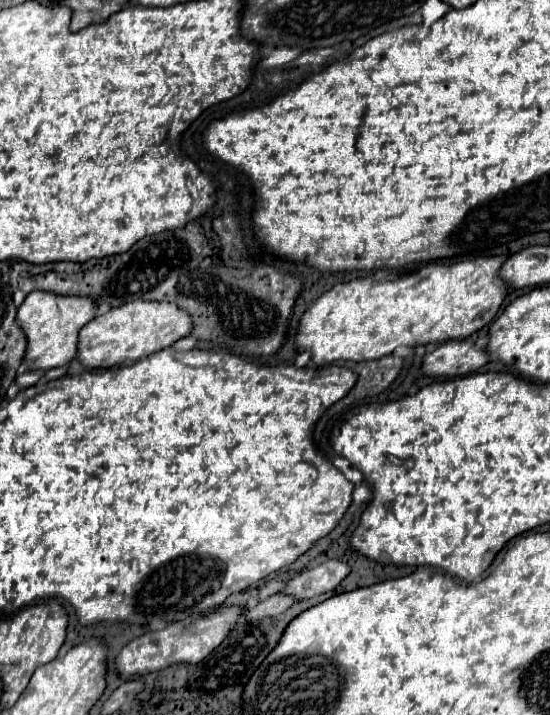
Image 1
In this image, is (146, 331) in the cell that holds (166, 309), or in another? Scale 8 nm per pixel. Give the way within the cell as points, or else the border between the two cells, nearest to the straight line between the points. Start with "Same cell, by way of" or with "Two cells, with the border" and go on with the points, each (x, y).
Same cell, by way of (149, 320)

